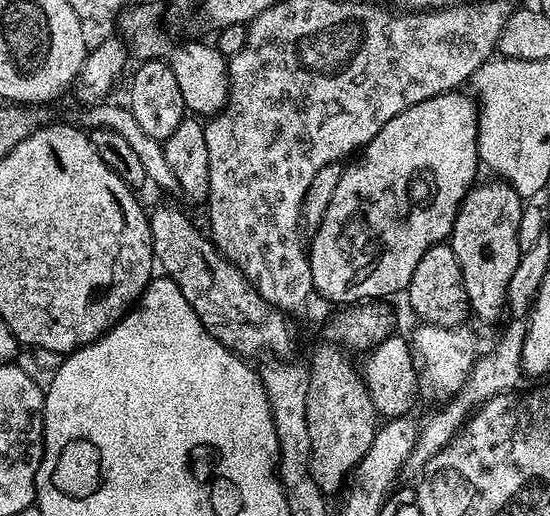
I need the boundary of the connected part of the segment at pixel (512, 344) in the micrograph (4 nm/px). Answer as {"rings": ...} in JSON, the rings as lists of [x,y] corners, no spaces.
{"rings":[[[520,317],[513,318],[511,321],[513,323],[509,325],[504,336],[493,347],[492,351],[486,352],[485,355],[483,352],[477,358],[476,364],[472,366],[472,372],[468,375],[468,380],[462,385],[462,389],[447,400],[448,404],[437,415],[432,416],[425,427],[423,424],[419,428],[416,444],[412,450],[411,466],[416,466],[416,469],[423,468],[430,456],[438,454],[456,436],[477,407],[482,406],[486,400],[493,399],[495,395],[511,392],[517,386],[515,383],[522,379],[520,362],[522,361],[522,345],[526,341],[528,325]]]}

